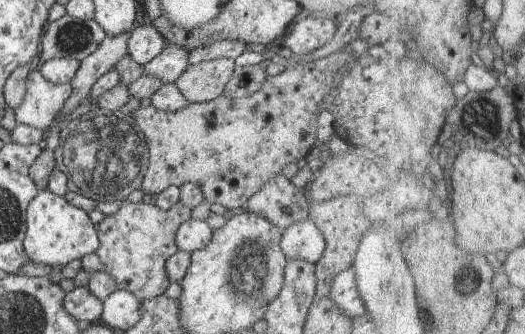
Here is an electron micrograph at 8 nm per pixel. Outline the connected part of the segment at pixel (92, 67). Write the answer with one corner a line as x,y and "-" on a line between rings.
130,33
119,36
105,36
98,49
86,56
79,65
77,74
71,81
70,97
61,109
61,121
86,100
97,79
108,73
127,54
127,41

